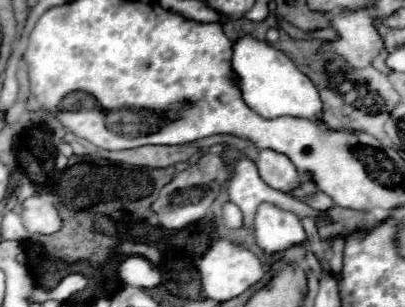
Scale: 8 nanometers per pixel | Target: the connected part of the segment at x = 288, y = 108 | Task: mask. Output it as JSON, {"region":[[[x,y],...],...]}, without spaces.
{"region":[[[244,36],[234,44],[232,68],[240,76],[240,90],[244,102],[256,110],[262,118],[278,118],[278,116],[294,116],[306,118],[316,124],[322,124],[324,104],[312,80],[298,70],[298,66],[280,50],[270,46],[268,42],[256,40],[254,36]]]}

